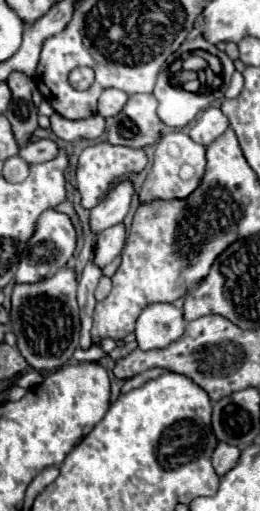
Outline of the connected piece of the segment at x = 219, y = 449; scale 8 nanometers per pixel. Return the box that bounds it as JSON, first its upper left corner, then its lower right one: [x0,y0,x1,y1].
[212,442,240,476]

